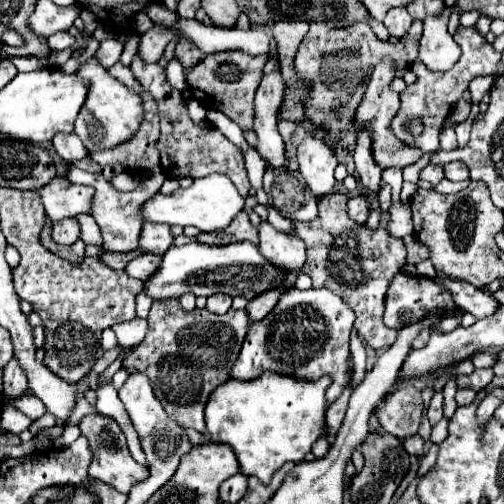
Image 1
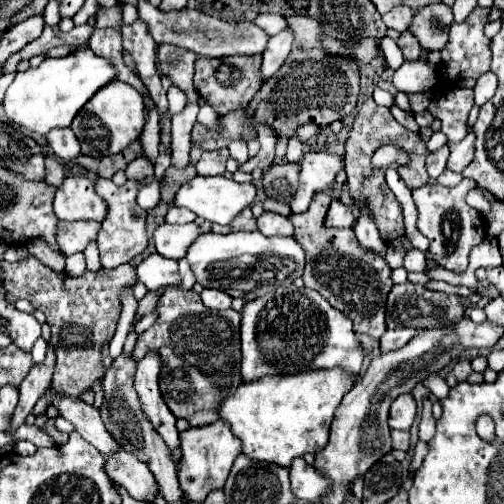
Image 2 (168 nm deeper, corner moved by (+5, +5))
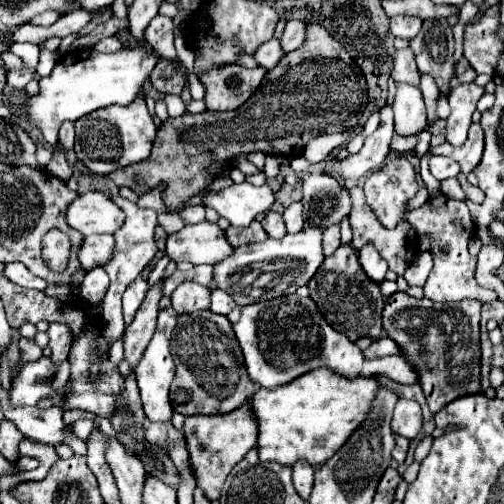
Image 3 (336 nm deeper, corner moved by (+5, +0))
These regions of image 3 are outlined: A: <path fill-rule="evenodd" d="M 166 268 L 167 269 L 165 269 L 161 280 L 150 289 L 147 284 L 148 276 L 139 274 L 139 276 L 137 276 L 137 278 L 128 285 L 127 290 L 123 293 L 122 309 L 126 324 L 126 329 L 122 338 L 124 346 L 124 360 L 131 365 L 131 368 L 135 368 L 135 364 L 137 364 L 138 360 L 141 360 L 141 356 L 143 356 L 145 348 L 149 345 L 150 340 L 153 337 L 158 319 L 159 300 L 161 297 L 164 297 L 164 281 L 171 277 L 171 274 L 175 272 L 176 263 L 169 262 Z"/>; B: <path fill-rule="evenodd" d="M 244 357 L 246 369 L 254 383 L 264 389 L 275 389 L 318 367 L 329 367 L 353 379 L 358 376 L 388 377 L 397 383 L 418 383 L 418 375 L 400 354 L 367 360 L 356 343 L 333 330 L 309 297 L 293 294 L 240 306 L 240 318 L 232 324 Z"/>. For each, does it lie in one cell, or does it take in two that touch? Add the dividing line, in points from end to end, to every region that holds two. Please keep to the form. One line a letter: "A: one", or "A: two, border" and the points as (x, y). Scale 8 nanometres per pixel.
A: two, border (149, 289), (145, 293), (144, 299), (136, 308), (131, 322), (126, 326)
B: one

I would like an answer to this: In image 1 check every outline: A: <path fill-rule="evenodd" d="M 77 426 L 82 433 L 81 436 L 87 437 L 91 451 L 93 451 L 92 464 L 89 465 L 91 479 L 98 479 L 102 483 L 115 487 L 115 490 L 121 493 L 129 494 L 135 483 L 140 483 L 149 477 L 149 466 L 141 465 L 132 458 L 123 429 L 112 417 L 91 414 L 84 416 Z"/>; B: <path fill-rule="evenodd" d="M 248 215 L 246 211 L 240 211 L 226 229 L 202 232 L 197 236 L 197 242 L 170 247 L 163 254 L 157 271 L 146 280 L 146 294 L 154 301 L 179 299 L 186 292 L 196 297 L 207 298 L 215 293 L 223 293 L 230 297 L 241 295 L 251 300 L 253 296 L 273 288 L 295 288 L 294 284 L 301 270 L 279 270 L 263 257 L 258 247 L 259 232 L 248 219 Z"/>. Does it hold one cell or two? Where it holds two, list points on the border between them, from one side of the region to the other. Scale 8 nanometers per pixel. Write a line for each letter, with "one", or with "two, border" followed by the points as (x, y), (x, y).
A: one
B: two, border (197, 242), (220, 245), (246, 239), (257, 244)

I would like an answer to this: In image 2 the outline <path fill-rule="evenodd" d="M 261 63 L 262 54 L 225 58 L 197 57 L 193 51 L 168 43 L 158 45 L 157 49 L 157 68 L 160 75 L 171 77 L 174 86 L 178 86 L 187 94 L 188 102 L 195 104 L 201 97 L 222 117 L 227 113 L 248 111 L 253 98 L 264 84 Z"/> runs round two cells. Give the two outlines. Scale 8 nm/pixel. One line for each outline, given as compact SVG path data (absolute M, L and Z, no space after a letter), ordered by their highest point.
M161 44L157 49L157 68L160 75L171 77L174 86L187 94L188 102L197 103L199 94L194 86L197 54L174 44Z
M262 54L234 55L225 58L199 56L195 61L195 90L219 116L223 117L227 113L234 112L247 112L253 98L264 84L260 70L261 63Z

